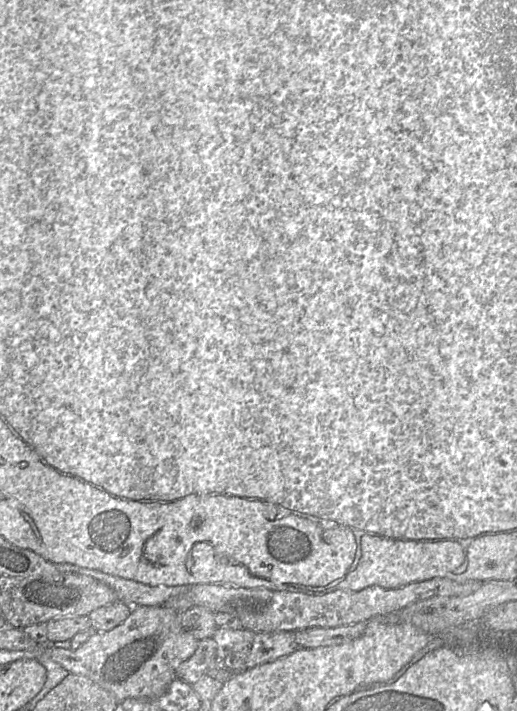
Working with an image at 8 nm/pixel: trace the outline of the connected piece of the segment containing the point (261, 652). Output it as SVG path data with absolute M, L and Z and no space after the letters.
M294 631L257 633L250 646L246 668L273 662L293 653L299 648L295 638Z

